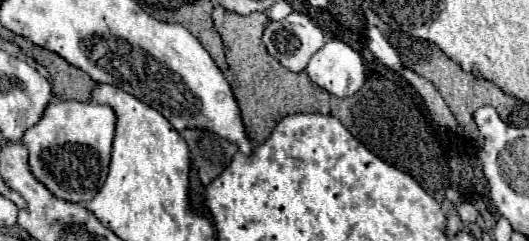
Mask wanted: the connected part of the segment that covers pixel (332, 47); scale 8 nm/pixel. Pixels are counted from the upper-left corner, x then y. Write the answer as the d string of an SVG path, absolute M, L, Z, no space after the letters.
M328 40L312 56L306 72L314 84L338 98L356 94L366 80L362 58L340 40Z

